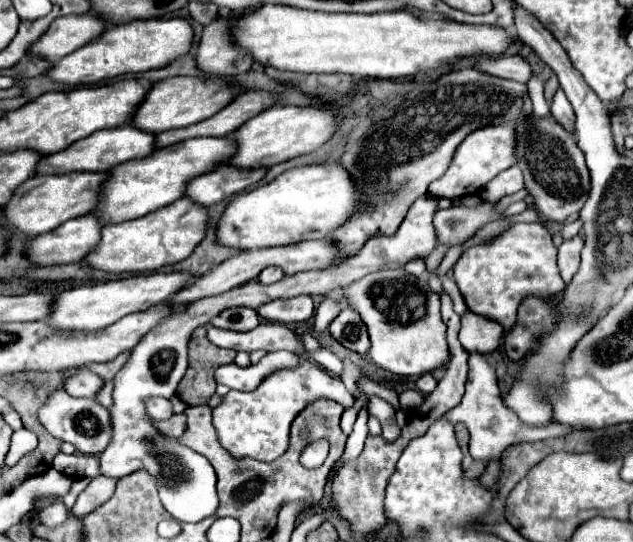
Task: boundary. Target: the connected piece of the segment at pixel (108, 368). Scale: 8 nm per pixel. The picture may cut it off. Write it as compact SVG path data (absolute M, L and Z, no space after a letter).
M129 351L121 353L121 355L115 357L113 361L107 361L107 363L89 363L87 367L89 367L95 375L99 375L103 381L111 381L111 379L115 377L115 373L125 365L127 357L129 357Z

